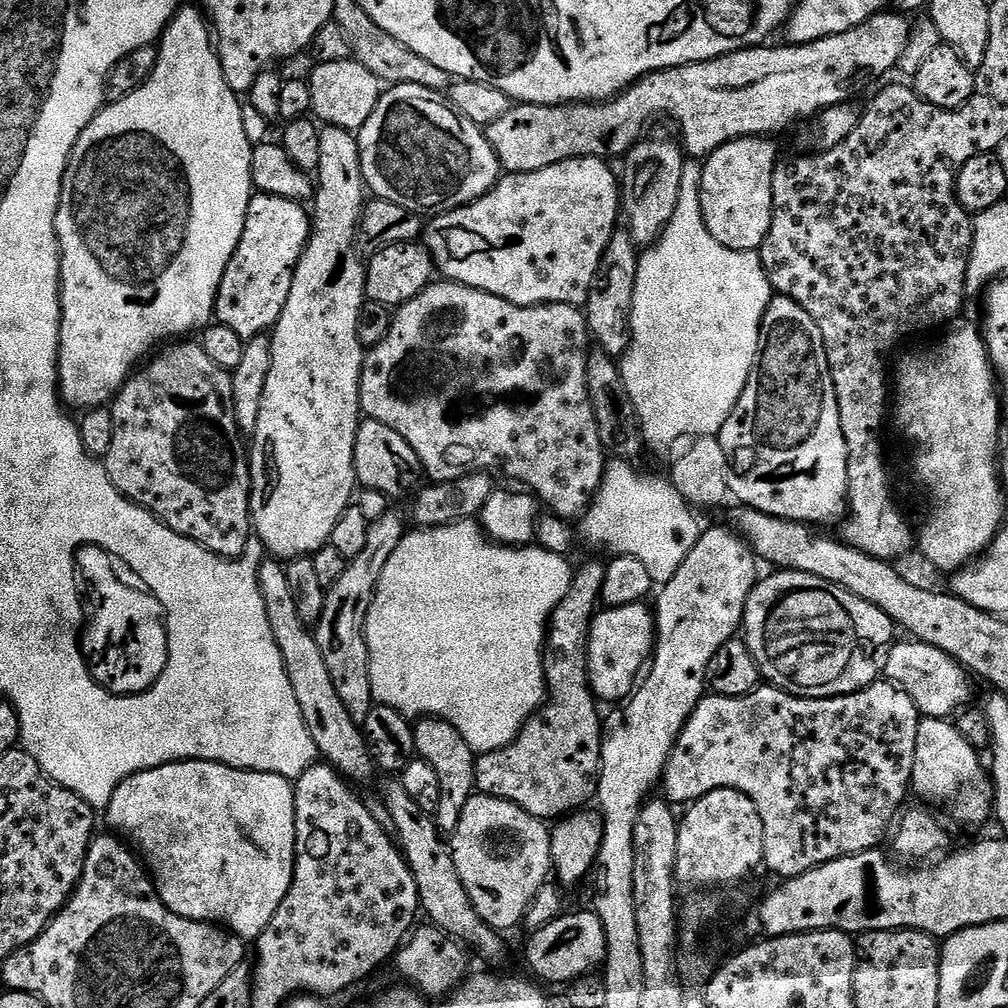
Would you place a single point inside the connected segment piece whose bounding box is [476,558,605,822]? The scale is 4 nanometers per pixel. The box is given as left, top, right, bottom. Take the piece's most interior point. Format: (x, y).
(552, 769)

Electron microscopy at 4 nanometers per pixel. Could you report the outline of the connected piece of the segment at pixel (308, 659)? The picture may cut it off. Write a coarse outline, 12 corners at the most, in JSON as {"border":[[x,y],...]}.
{"border":[[285,565],[258,570],[266,618],[282,650],[312,745],[345,781],[377,775],[298,618]]}

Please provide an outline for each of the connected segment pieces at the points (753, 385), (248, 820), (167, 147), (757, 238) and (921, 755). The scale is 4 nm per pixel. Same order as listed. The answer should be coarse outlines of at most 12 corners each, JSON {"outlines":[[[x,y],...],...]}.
{"outlines":[[[773,295],[718,434],[729,493],[809,526],[848,508],[822,334]],[[179,760],[106,815],[171,912],[259,940],[296,789]],[[205,13],[62,178],[58,370],[213,323],[254,145]],[[744,136],[702,164],[714,240],[758,250],[773,222],[774,140]],[[921,719],[911,791],[960,824],[993,815],[981,753],[947,719]]]}

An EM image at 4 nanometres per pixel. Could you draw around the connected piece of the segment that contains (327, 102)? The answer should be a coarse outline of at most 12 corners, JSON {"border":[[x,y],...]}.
{"border":[[354,58],[316,64],[315,119],[359,130],[382,81]]}

